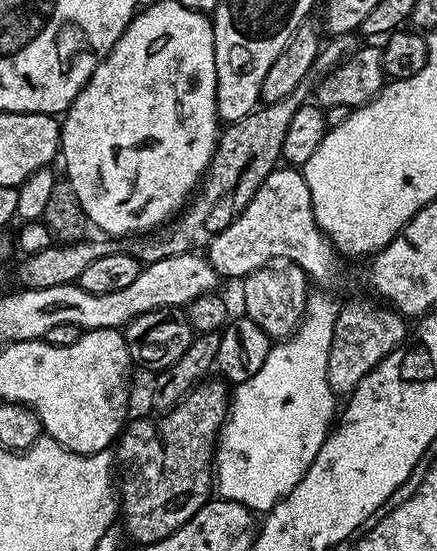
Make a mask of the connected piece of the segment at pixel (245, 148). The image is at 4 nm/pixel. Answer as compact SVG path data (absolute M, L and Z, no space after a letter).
M355 33L324 40L317 59L313 59L313 67L309 67L309 75L301 79L301 83L297 83L293 95L285 95L285 99L279 99L277 103L260 104L258 109L245 115L245 119L230 122L219 134L219 144L215 148L211 166L208 167L197 192L190 198L189 204L174 224L168 223L154 235L143 235L138 239L82 239L75 244L52 243L45 251L37 251L22 258L18 284L24 289L70 285L78 282L81 271L85 271L85 267L89 267L93 259L110 253L130 253L140 263L150 263L173 255L206 250L214 237L235 221L239 212L253 199L257 187L261 187L261 183L265 183L267 176L280 164L285 131L288 130L294 113L312 100L313 90L324 77L329 76L360 48L361 41Z

